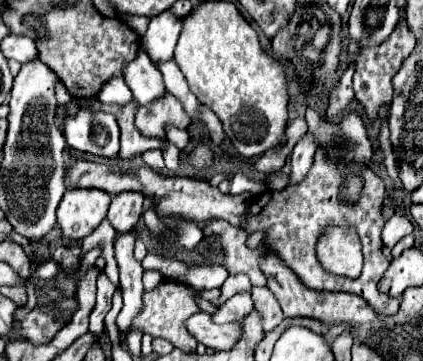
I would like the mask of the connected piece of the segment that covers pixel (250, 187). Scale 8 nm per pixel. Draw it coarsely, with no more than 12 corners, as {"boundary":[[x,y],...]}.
{"boundary":[[239,171],[230,181],[233,195],[265,191],[265,180],[254,180]]}

